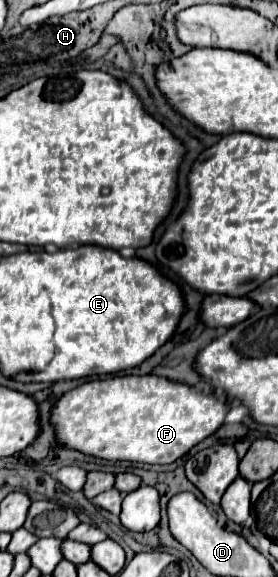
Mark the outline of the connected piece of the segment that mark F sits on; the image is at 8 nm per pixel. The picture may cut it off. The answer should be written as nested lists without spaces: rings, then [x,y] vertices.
[[[114,376],[106,380],[86,382],[62,394],[62,398],[58,398],[52,406],[50,424],[54,426],[54,434],[60,446],[78,450],[86,456],[114,462],[126,460],[138,464],[172,464],[200,440],[214,434],[222,426],[226,412],[226,400],[220,400],[216,396],[204,396],[202,392],[186,384],[176,384],[158,376]]]

